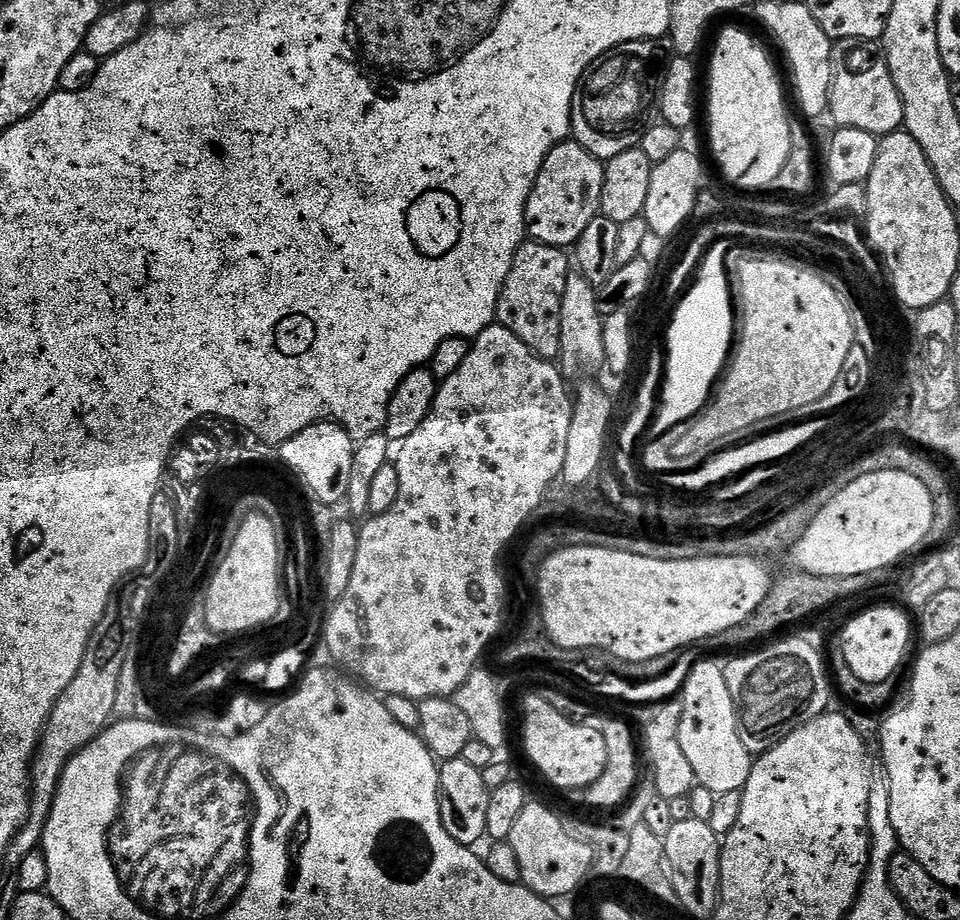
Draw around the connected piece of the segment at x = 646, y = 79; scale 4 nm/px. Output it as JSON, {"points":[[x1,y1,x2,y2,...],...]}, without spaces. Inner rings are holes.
{"points":[[641,40,635,44,621,44,611,54,600,57,587,72,584,73,579,86,572,94,572,130,571,139,601,162,613,160,618,154,637,147,646,134,648,125,653,123,658,104,654,93,662,80,661,69,651,68,644,60,636,56,652,56,657,45,650,40]]}

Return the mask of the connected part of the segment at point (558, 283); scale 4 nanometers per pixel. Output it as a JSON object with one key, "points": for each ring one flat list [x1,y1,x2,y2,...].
{"points":[[529,239,517,247,514,262,508,267,506,282,500,286,498,306,494,309,495,323,509,328,535,356,543,360,555,361,560,354,562,298,566,294,569,271,570,256,565,249]]}

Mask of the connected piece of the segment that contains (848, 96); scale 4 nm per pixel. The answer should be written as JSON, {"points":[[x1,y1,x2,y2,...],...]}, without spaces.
{"points":[[883,59,864,60,861,64,837,63,832,69,832,93,828,96,828,112,841,128,866,130,878,138,889,136,892,132,901,131,904,123,902,98,894,86]]}

